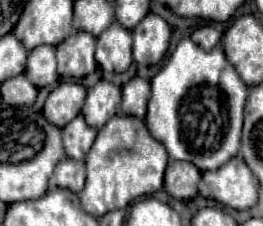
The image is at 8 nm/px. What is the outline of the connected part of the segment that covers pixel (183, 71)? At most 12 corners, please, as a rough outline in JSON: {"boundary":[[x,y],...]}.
{"boundary":[[177,44],[145,122],[169,158],[239,152],[247,86],[221,46]]}

